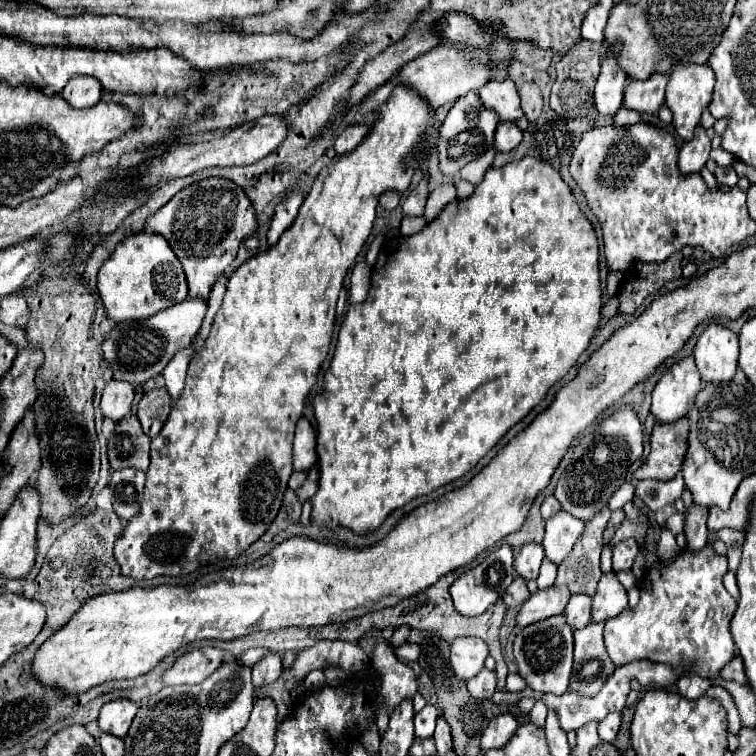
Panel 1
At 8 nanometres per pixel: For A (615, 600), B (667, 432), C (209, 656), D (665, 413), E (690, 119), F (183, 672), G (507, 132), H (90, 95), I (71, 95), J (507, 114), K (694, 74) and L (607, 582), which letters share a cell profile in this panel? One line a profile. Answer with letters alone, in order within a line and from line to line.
A L
B
C F
D
E K
G
H I
J

